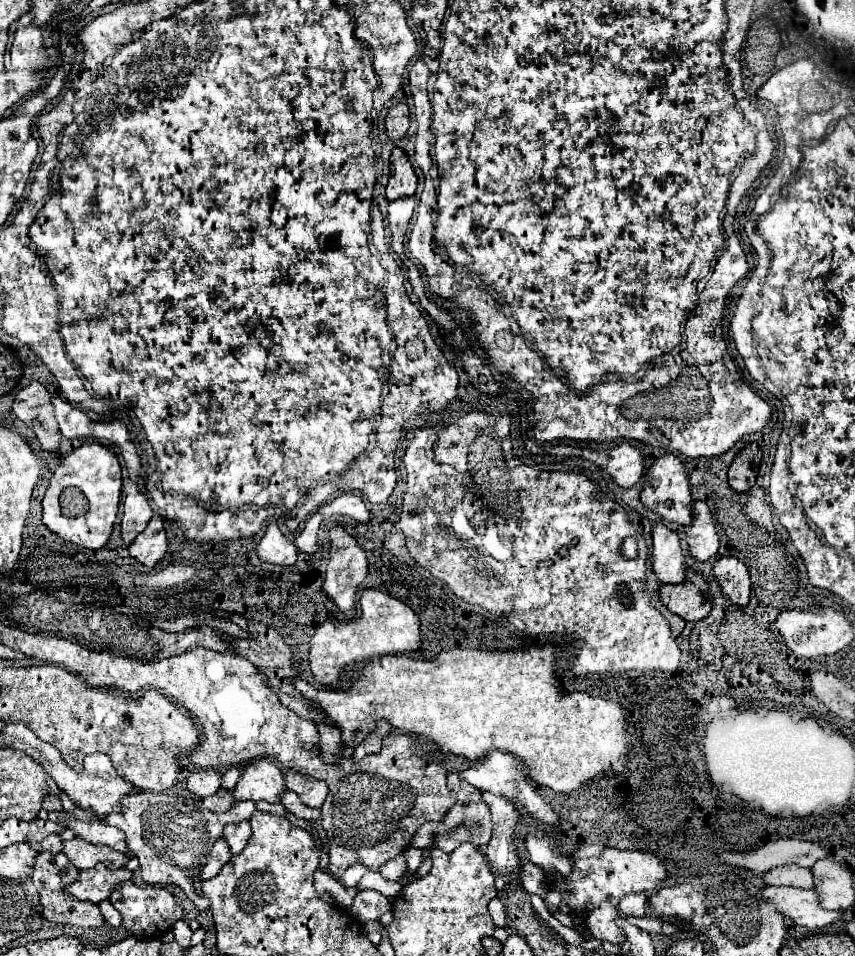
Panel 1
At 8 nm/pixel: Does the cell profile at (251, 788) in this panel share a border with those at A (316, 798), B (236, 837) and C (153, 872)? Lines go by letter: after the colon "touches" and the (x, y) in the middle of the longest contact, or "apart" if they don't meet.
A: touches (284, 779)
B: apart
C: touches (246, 800)

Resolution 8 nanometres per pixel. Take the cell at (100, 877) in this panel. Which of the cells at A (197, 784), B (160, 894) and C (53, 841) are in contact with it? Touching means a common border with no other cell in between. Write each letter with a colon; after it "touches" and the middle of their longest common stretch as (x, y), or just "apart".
A: apart
B: touches (119, 886)
C: apart

